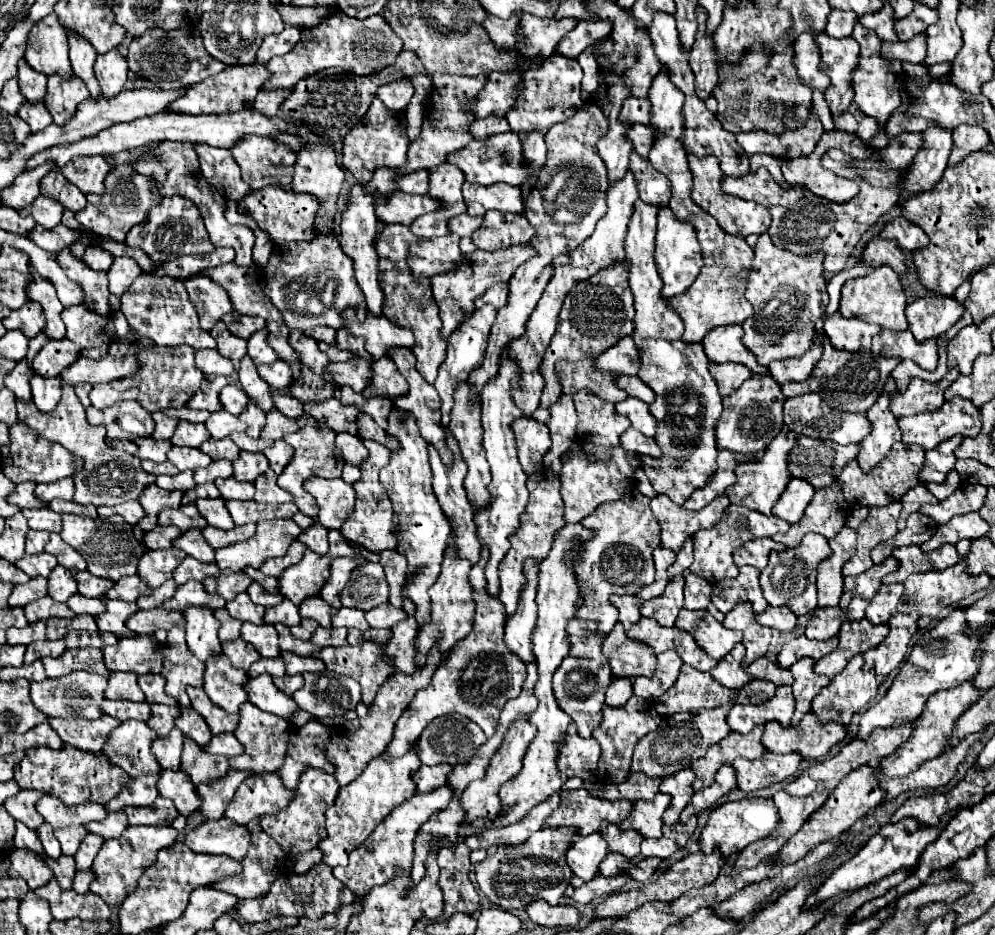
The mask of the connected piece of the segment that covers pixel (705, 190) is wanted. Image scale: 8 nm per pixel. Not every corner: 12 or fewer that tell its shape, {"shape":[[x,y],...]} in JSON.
{"shape":[[689,156],[693,200],[747,238],[769,230],[769,208],[721,190],[715,156]]}

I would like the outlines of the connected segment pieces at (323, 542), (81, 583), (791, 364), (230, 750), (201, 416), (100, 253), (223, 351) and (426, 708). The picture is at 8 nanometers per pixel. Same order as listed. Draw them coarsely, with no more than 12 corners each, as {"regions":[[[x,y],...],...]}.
{"regions":[[[315,524],[299,540],[319,556],[329,550],[327,530]],[[73,570],[79,594],[103,598],[113,582]],[[813,332],[813,348],[801,358],[775,360],[771,376],[803,382],[821,358],[823,334]],[[233,734],[213,736],[205,752],[233,758],[243,752]],[[169,408],[165,414],[201,424],[207,420],[209,412],[183,408]],[[87,248],[83,262],[93,270],[107,272],[113,256],[103,248]],[[221,320],[211,336],[219,354],[239,368],[247,354],[247,342],[233,336]],[[489,552],[471,568],[473,630],[395,724],[403,756],[447,714],[493,736],[525,662],[503,642],[505,608],[485,590]]]}

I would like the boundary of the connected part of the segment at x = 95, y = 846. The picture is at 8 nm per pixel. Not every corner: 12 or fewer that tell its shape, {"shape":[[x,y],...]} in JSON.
{"shape":[[87,834],[75,862],[77,870],[89,870],[103,838]]}

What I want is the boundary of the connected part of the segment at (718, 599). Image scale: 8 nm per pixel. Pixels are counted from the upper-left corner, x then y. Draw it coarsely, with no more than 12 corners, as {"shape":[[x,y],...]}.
{"shape":[[739,568],[737,578],[715,582],[711,602],[727,614],[751,602],[755,614],[767,608],[759,570]]}

